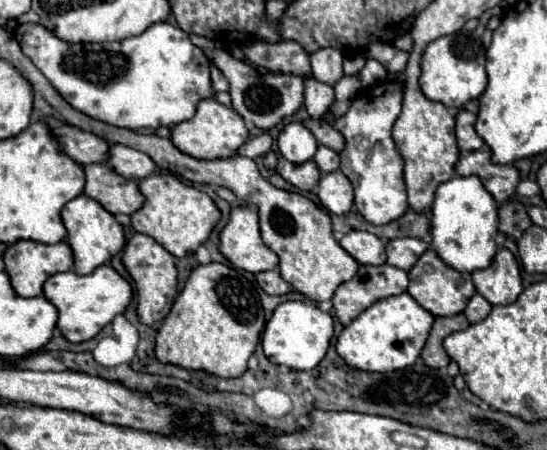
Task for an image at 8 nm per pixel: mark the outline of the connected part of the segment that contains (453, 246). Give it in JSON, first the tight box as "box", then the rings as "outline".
{"box":[432,176,498,272],"outline":[[[454,176],[436,190],[432,204],[432,248],[448,262],[448,266],[464,272],[488,268],[496,254],[498,204],[484,188],[478,176]]]}

